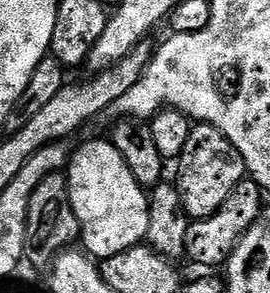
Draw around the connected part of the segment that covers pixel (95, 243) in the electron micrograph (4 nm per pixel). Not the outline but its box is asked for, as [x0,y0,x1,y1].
[68,139,150,262]

